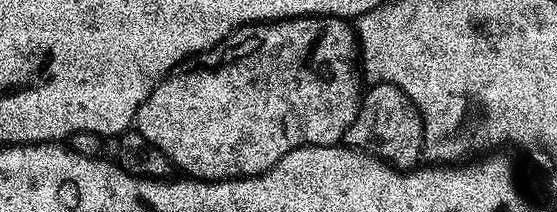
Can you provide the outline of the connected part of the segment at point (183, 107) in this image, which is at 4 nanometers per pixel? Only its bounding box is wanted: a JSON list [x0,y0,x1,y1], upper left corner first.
[134,16,362,180]

